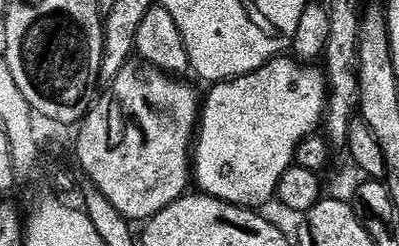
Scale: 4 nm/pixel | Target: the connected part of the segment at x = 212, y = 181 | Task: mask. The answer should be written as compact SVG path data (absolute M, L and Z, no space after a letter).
M279 56L270 62L266 62L259 70L253 70L251 74L245 74L239 78L232 78L225 82L219 82L209 87L210 91L204 94L204 101L200 106L200 121L196 126L196 141L192 146L192 178L197 189L203 194L208 194L212 198L218 198L222 202L227 202L233 206L245 206L247 208L258 208L261 202L266 202L275 197L275 190L278 181L283 173L295 161L298 151L298 144L304 139L311 137L315 133L314 129L319 129L321 118L324 114L325 104L328 100L326 80L321 69L313 70L313 65L303 64L293 57Z

